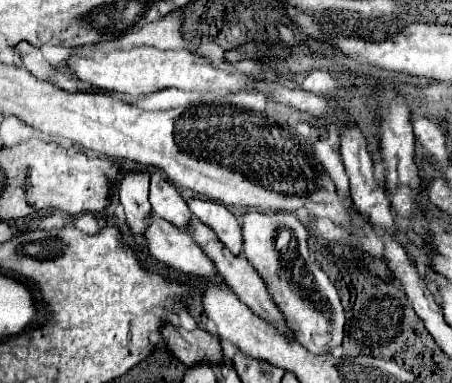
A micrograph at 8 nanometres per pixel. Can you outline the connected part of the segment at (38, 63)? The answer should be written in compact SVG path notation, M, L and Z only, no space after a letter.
M22 41L22 43L18 45L18 51L20 51L20 57L22 57L24 67L26 67L32 75L36 75L38 79L46 79L46 77L48 77L48 73L50 73L52 69L50 69L48 61L42 57L40 49L30 47L30 43Z

